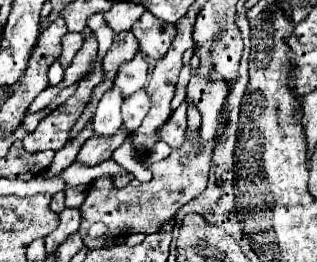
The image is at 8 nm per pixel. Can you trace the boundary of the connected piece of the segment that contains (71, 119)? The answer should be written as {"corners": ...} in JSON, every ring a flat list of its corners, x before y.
{"corners":[[98,67,92,73,88,73,86,77,82,77,78,81,78,89,76,89,74,97,66,99,58,109,50,111,38,123,38,129,34,133,28,133,22,139,24,149,30,153,38,153,38,151,46,151,46,149,58,151,68,141,70,129,74,127,74,123,82,115,84,107,88,105,94,87,100,85,102,81,104,81,104,69,102,67]]}

